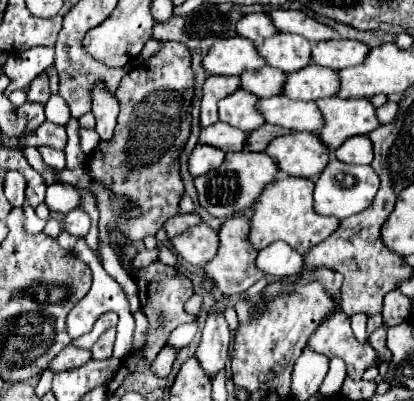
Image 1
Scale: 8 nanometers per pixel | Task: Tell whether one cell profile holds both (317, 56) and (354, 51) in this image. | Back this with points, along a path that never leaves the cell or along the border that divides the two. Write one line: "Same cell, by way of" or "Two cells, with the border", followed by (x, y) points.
Same cell, by way of (336, 53)

